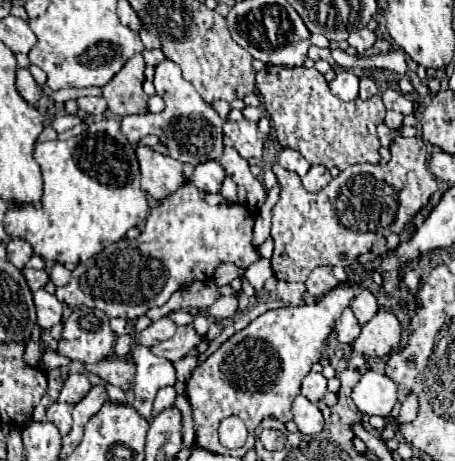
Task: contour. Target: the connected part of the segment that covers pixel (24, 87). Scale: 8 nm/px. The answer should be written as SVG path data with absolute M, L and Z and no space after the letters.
M17 70L17 90L29 104L35 104L39 100L39 88L29 70Z

